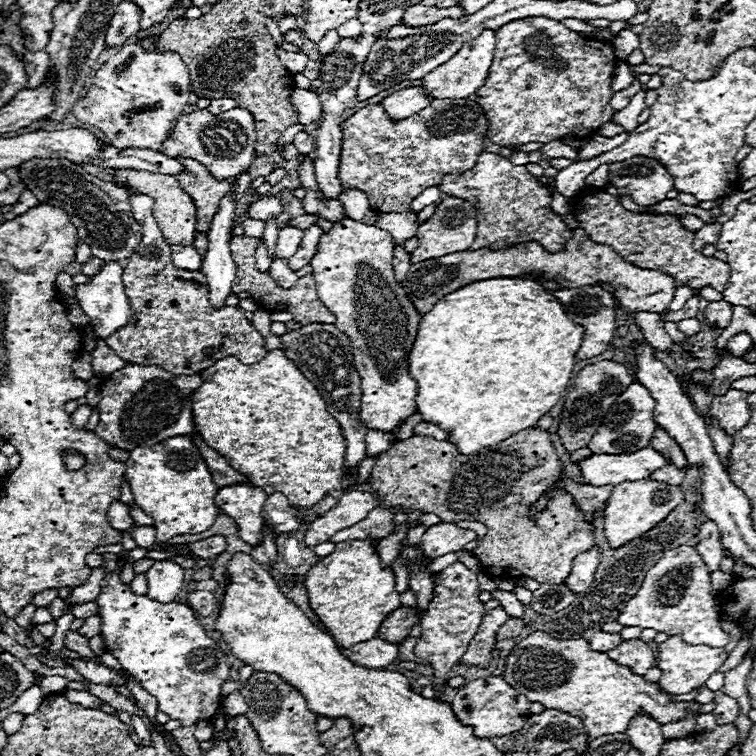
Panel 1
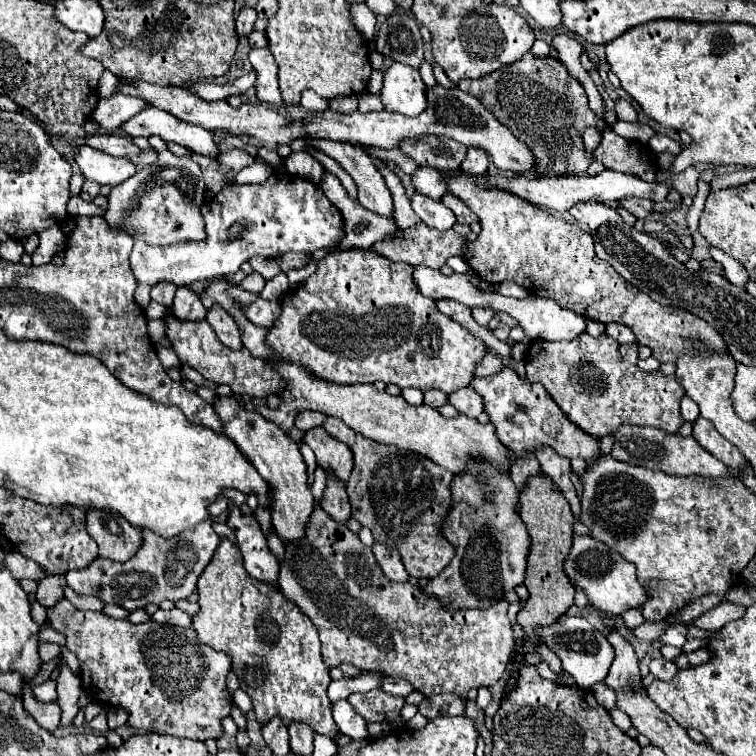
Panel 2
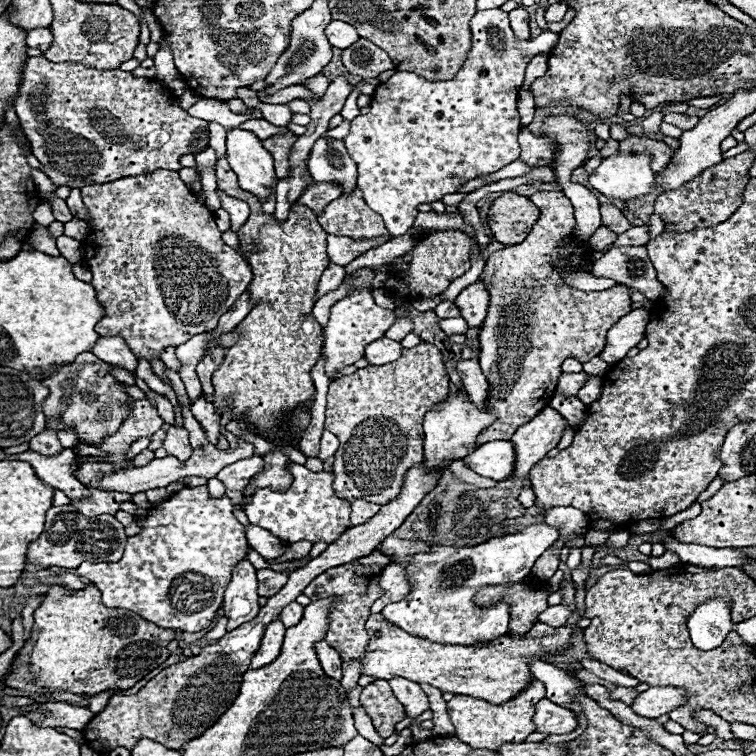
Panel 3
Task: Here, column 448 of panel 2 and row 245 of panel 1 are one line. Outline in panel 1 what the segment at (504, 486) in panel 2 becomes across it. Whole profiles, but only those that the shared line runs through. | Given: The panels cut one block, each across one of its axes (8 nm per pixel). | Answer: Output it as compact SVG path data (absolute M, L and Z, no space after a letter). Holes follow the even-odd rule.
M582 228L572 230L572 236L564 244L564 248L556 254L548 252L536 242L528 242L528 244L516 244L502 250L478 248L478 250L452 252L436 260L424 260L410 266L408 278L402 282L402 288L410 296L414 308L420 314L426 314L428 310L434 308L434 304L442 296L446 296L448 292L454 292L456 288L462 288L466 284L472 284L484 278L524 276L524 274L542 274L546 280L554 280L556 284L564 288L580 288L580 286L594 286L598 282L606 282L614 288L614 296L620 308L626 312L662 312L668 308L676 292L676 280L672 276L628 264L624 258L620 258L612 250L612 246L592 242Z

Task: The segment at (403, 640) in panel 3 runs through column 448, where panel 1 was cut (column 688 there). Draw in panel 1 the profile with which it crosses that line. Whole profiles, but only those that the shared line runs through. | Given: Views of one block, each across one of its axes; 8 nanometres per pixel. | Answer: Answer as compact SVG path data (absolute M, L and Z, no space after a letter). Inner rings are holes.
M670 636L666 642L658 644L658 660L656 664L662 668L660 688L664 688L668 694L686 694L698 686L702 686L710 674L714 674L724 660L728 658L728 652L724 648L710 648L710 646L690 646L680 636Z

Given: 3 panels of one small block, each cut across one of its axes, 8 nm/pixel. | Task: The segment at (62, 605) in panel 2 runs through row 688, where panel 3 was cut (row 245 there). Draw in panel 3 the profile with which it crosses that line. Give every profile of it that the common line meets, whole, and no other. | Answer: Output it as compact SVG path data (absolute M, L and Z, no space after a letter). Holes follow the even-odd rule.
M158 168L158 170L154 170L150 174L142 174L142 176L128 176L128 178L120 178L120 180L106 182L106 184L90 184L90 186L80 188L80 192L82 192L82 200L88 208L88 214L92 216L92 222L90 222L92 234L88 234L88 238L84 242L84 262L90 266L92 274L94 274L90 284L96 288L96 298L98 298L98 302L104 304L104 310L106 310L104 318L96 324L96 332L100 336L120 336L120 338L124 338L124 342L136 354L136 358L144 358L144 360L160 358L164 348L180 346L182 342L190 340L192 336L196 336L200 332L214 330L218 326L220 316L230 310L230 306L238 300L238 296L242 292L246 292L248 284L252 282L250 266L244 262L244 258L234 248L230 248L222 242L222 232L216 228L214 214L206 206L196 204L194 194L180 180L178 172Z

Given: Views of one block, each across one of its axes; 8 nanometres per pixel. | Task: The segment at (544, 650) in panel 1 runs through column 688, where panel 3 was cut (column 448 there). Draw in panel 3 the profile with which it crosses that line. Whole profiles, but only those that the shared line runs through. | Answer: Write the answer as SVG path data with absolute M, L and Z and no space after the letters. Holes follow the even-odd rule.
M534 680L516 698L512 698L506 704L498 704L498 706L496 704L490 704L486 700L480 700L480 698L454 696L452 700L448 700L448 714L450 714L450 720L452 720L454 728L456 728L456 736L462 742L470 744L472 748L496 752L504 744L526 742L526 738L532 732L536 732L536 726L534 726L532 718L536 714L536 704L544 698L544 694L546 694L544 684L540 680Z

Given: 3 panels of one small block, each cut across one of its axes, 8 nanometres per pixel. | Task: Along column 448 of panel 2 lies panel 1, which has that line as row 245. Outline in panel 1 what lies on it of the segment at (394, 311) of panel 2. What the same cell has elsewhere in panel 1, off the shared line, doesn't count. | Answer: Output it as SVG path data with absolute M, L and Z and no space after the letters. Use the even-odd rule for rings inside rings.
M352 218L334 224L334 228L324 234L318 242L318 250L312 264L312 272L318 282L320 300L336 314L336 328L350 338L354 366L362 378L362 406L360 406L360 422L368 430L380 430L390 434L396 426L402 426L416 412L416 382L408 372L408 358L418 334L420 314L406 296L404 288L396 282L392 270L392 236L376 226L360 224Z

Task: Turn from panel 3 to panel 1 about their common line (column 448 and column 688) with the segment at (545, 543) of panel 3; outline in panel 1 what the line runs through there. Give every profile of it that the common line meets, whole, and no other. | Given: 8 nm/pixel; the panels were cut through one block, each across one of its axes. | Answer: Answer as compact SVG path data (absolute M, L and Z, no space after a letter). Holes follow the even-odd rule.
M678 546L664 552L664 556L644 576L640 590L626 602L618 622L624 626L654 628L668 636L678 634L686 644L694 646L706 644L720 648L730 640L730 636L720 628L720 602L710 584L710 572L692 546Z

